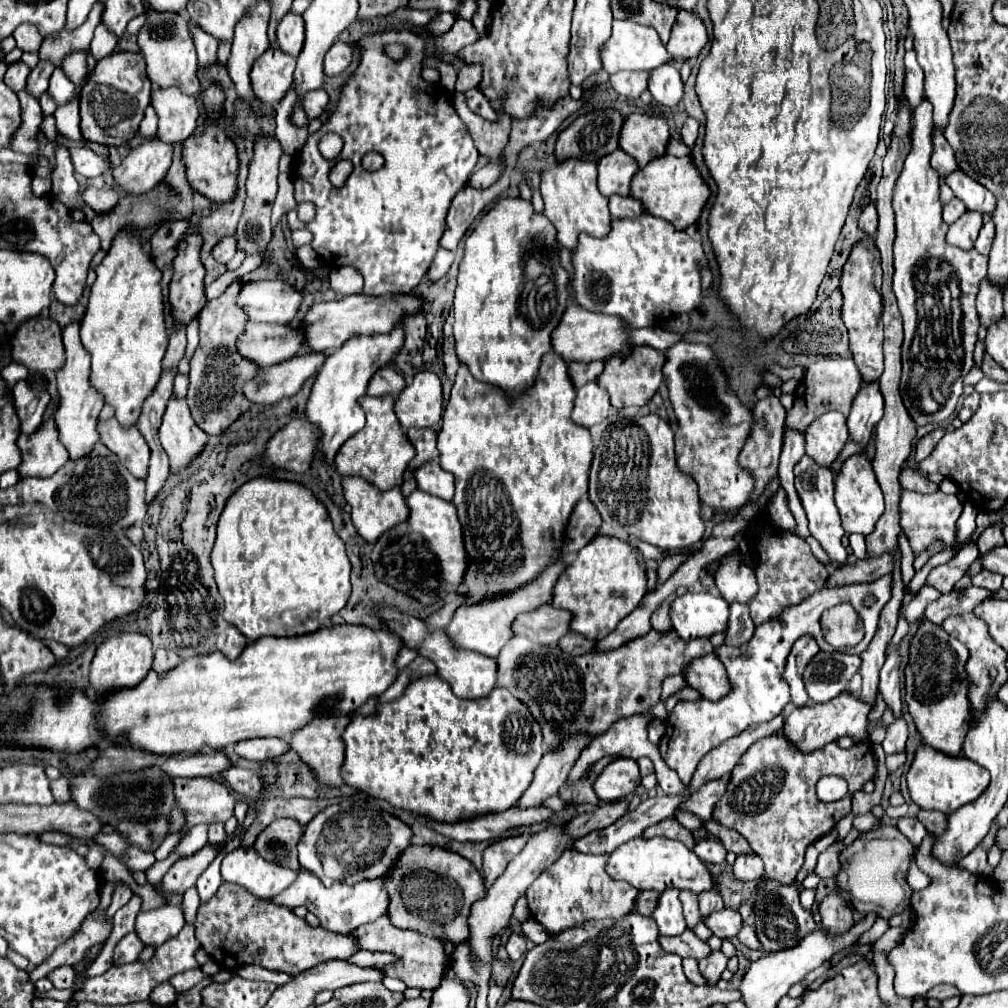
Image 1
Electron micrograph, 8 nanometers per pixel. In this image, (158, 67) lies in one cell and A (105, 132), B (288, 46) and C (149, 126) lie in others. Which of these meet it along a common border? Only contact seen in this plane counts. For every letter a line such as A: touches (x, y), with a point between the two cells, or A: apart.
A: touches (145, 69)
B: apart
C: apart

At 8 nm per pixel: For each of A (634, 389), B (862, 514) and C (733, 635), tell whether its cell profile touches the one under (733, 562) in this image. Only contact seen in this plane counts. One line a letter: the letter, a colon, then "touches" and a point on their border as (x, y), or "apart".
A: apart
B: apart
C: touches (738, 602)

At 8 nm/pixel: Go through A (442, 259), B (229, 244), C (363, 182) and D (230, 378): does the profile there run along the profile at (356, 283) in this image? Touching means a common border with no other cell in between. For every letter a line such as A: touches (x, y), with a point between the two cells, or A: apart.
A: apart
B: apart
C: touches (354, 269)
D: apart

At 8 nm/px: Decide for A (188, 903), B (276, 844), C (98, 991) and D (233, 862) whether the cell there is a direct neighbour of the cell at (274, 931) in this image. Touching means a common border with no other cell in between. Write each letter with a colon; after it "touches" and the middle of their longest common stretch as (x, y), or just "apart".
A: touches (196, 914)
B: apart
C: touches (195, 935)
D: touches (248, 889)

